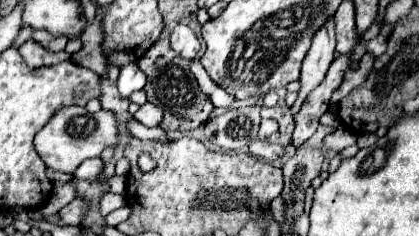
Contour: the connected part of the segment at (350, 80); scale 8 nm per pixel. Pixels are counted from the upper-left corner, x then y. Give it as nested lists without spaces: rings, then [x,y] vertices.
[[[364,55],[364,59],[360,61],[360,65],[358,65],[354,71],[346,71],[344,81],[342,81],[342,85],[334,91],[332,99],[342,99],[342,97],[348,95],[352,89],[360,87],[360,85],[366,81],[366,75],[370,75],[372,65],[374,65],[374,57],[372,57],[372,55]]]

